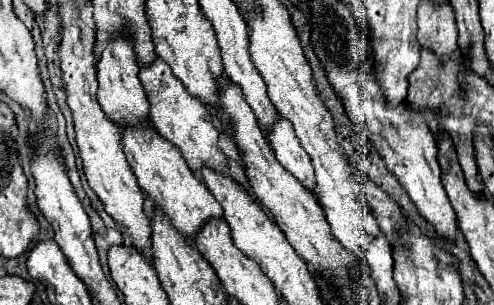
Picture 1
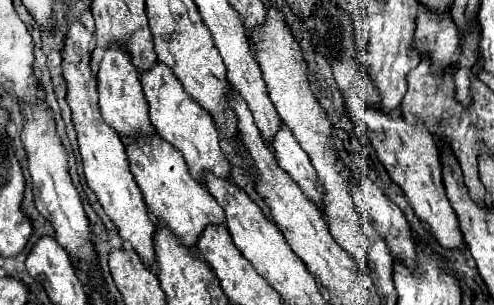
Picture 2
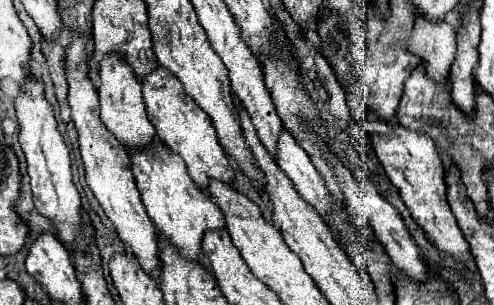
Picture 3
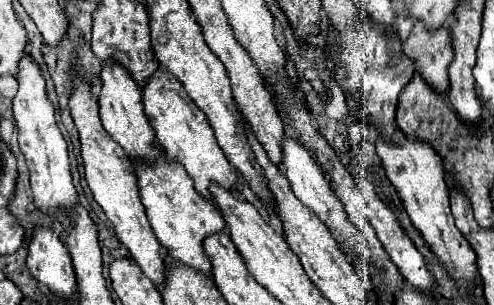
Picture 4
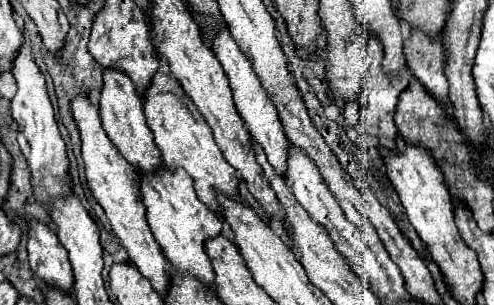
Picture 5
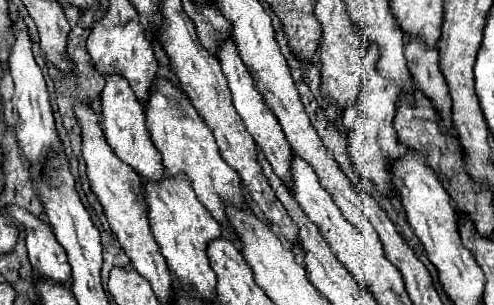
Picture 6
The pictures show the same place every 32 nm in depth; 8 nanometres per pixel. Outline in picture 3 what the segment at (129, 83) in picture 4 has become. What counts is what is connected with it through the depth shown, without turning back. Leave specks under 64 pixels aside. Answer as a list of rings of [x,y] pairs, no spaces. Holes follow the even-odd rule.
[[[104,56],[100,62],[100,118],[106,128],[128,148],[148,146],[154,138],[154,128],[146,116],[146,104],[142,98],[142,84],[128,64],[120,62],[118,56]]]

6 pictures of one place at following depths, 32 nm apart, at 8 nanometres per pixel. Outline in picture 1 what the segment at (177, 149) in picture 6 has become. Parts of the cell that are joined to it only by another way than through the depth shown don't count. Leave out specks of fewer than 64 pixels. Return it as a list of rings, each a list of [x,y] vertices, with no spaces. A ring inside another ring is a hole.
[[[158,56],[152,64],[148,64],[148,68],[140,68],[140,80],[144,84],[148,104],[150,104],[150,122],[152,126],[156,126],[158,134],[180,148],[182,156],[186,158],[188,166],[194,172],[200,170],[202,164],[214,168],[216,172],[222,172],[226,166],[226,156],[218,146],[220,132],[212,124],[212,114],[208,112],[208,106],[196,96],[188,94],[184,84],[172,74],[170,66]]]

